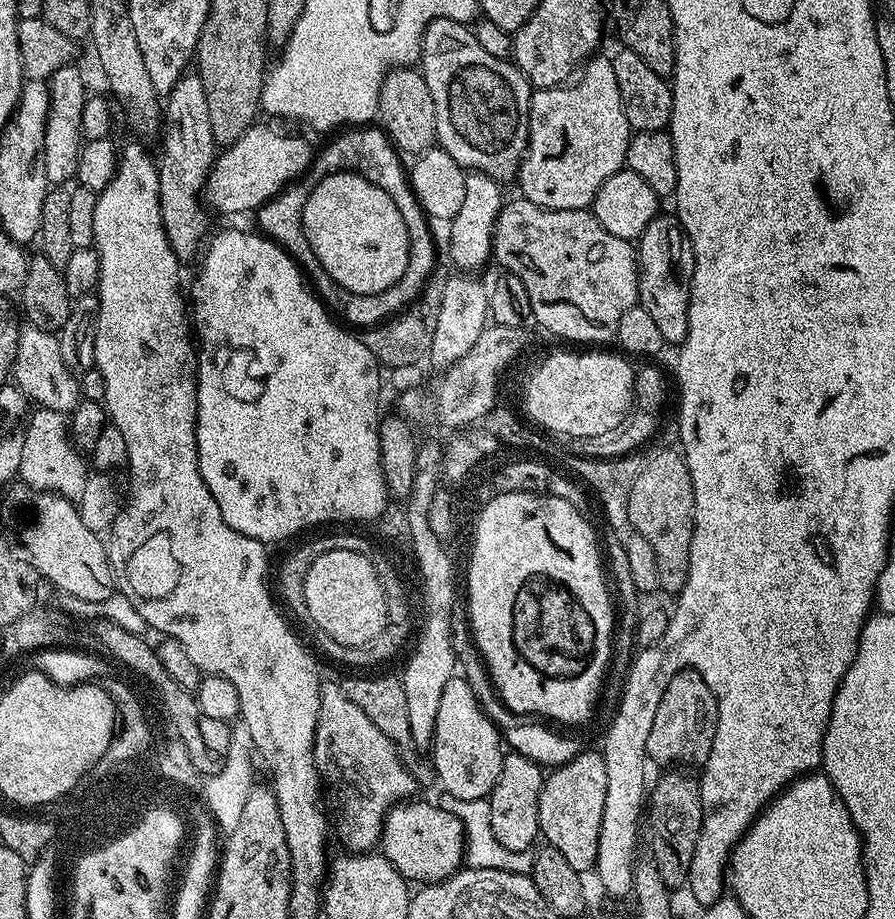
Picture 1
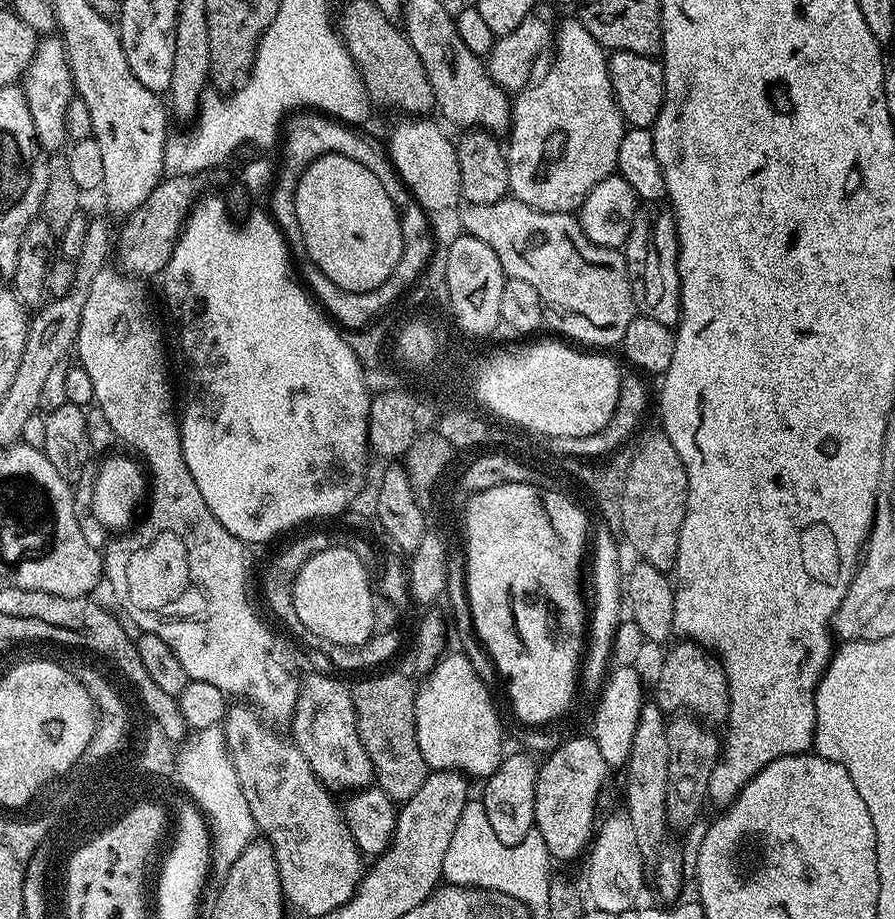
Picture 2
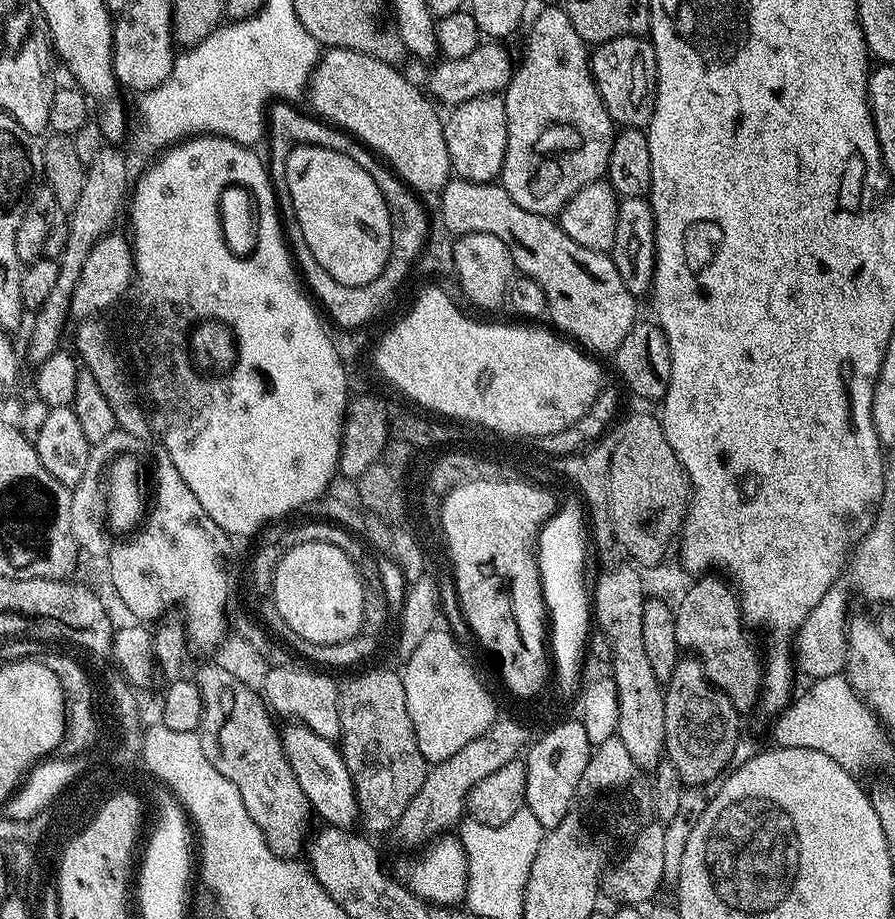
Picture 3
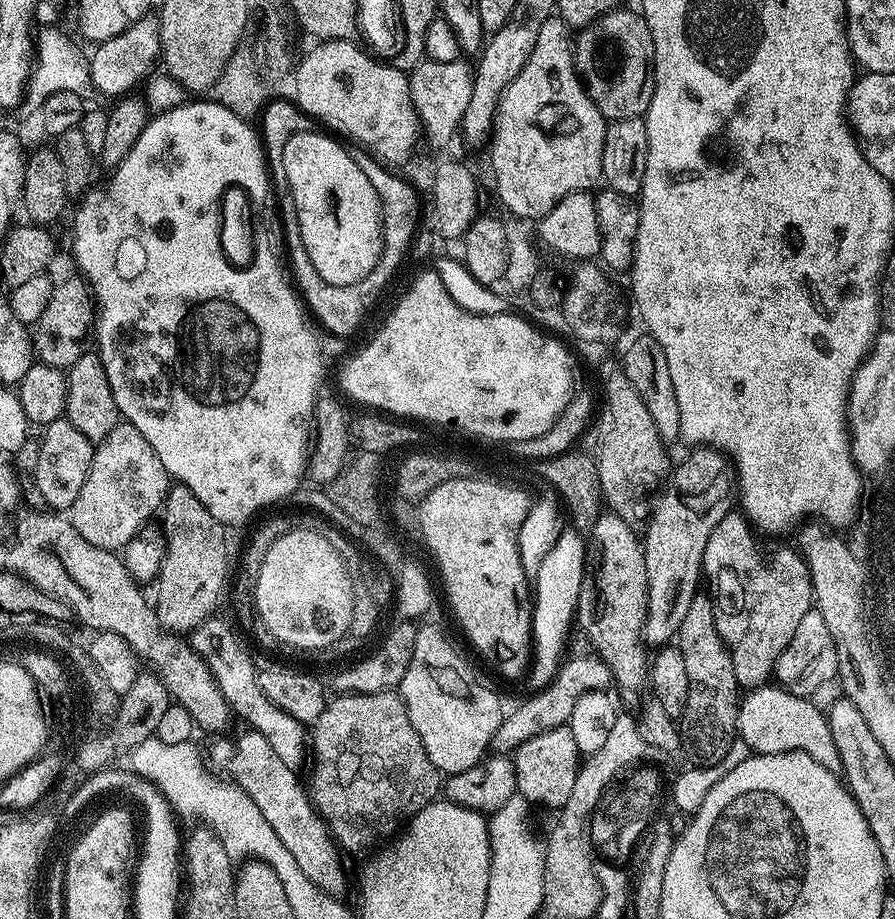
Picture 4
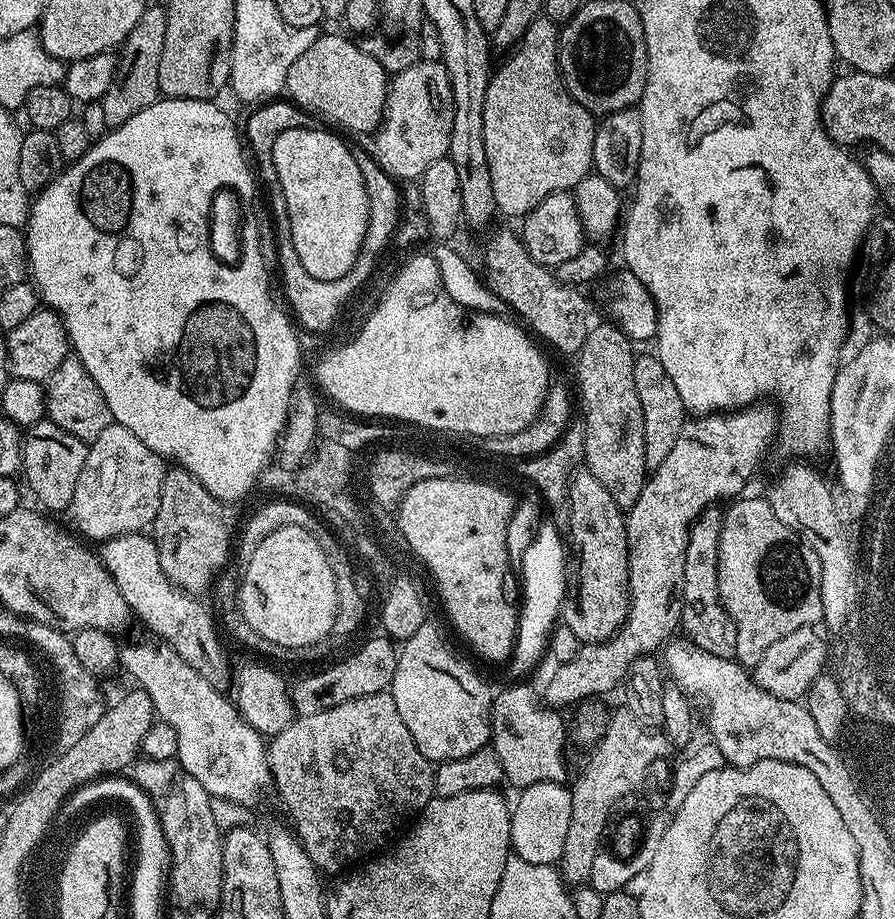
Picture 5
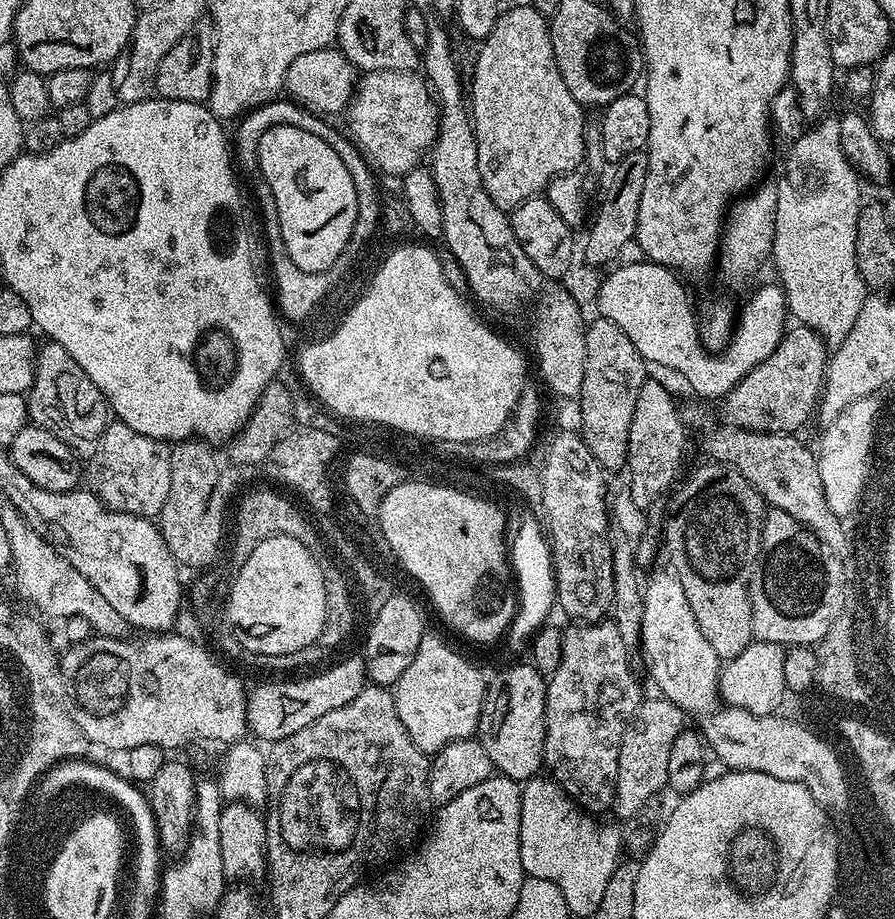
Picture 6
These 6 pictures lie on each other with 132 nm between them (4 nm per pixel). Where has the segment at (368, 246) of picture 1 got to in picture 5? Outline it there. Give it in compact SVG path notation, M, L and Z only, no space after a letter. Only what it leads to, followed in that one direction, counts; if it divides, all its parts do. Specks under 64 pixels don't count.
M319 126L286 130L282 134L278 134L278 138L274 142L274 150L272 151L274 170L278 174L278 182L282 186L282 194L286 198L286 214L290 222L290 238L294 242L294 250L298 250L298 262L302 262L302 266L306 266L306 274L310 274L319 280L337 280L352 271L354 262L360 258L360 247L364 245L364 235L366 234L366 226L368 225L366 182L362 178L362 170L358 170L356 152L353 151L353 149L348 149L347 146L335 136L337 133L335 131L332 132L323 132Z

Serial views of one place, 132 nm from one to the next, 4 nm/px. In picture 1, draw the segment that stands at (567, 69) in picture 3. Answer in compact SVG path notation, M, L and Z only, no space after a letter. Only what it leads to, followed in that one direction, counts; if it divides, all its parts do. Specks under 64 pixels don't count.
M593 55L567 86L537 88L533 91L528 111L528 147L520 162L518 181L519 195L534 202L534 206L549 210L587 209L598 194L602 182L606 182L610 174L625 167L630 129L622 110L622 94L618 94L618 82L614 82L612 61L607 55L600 55Z

